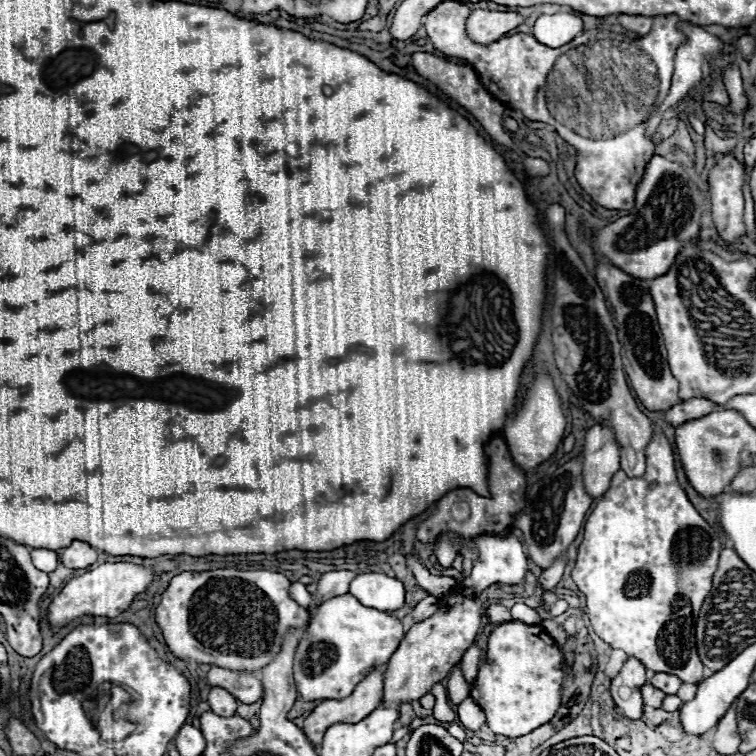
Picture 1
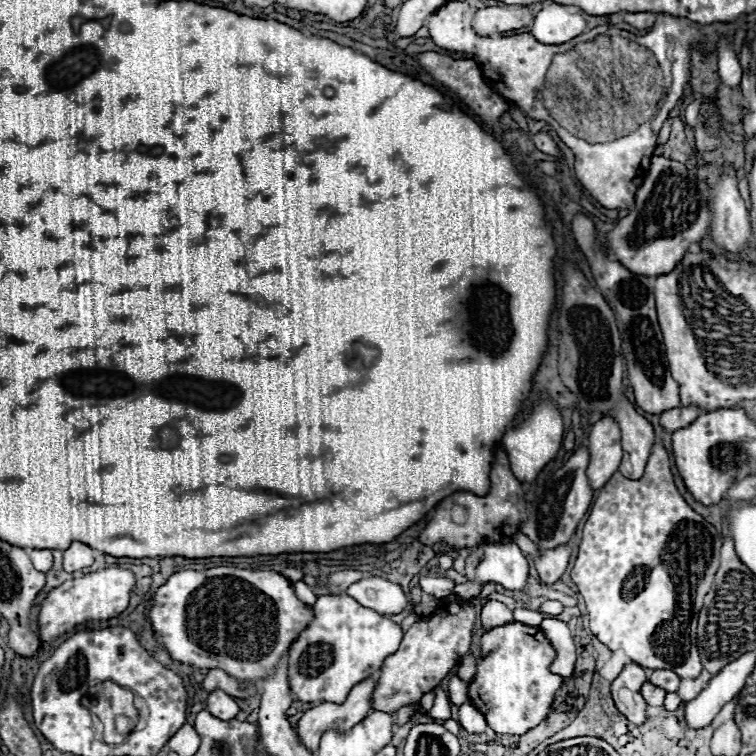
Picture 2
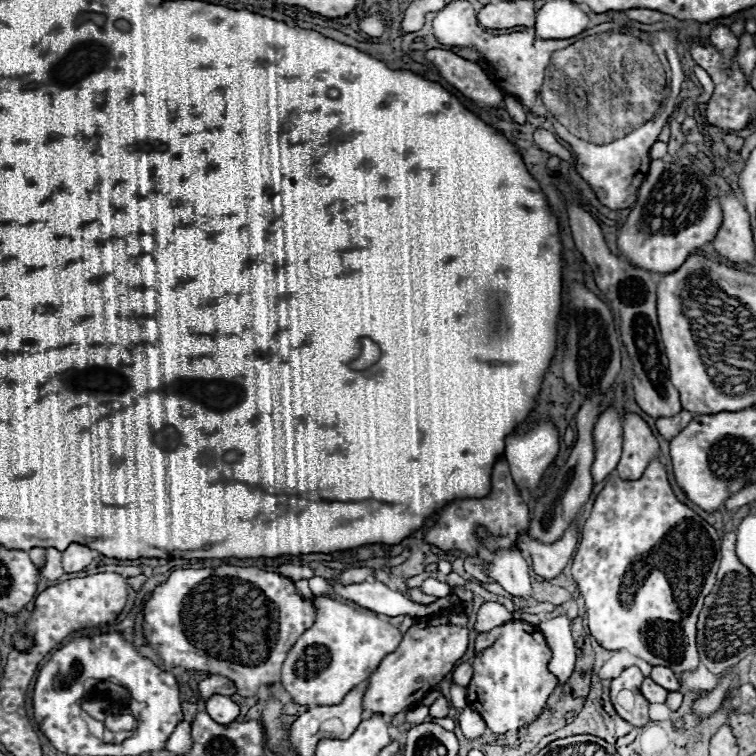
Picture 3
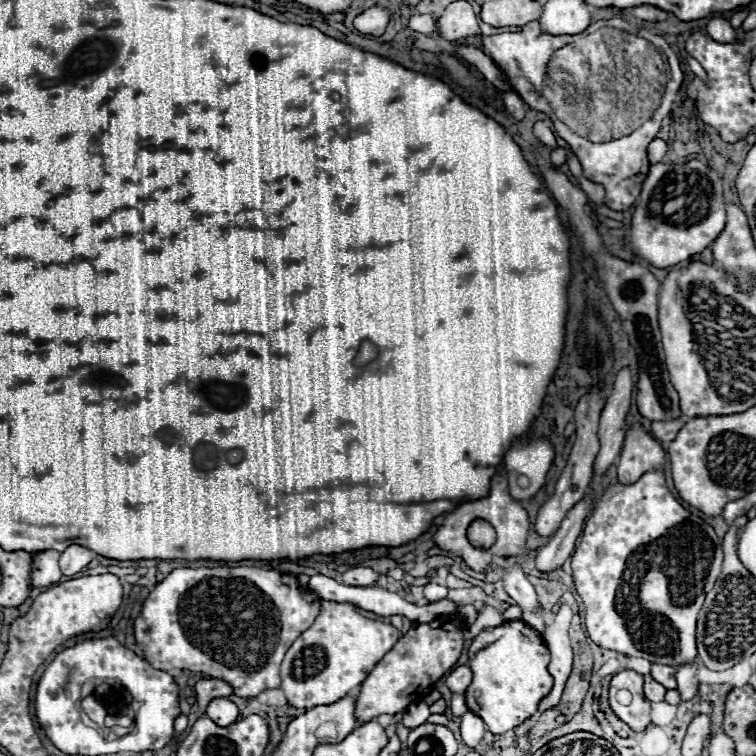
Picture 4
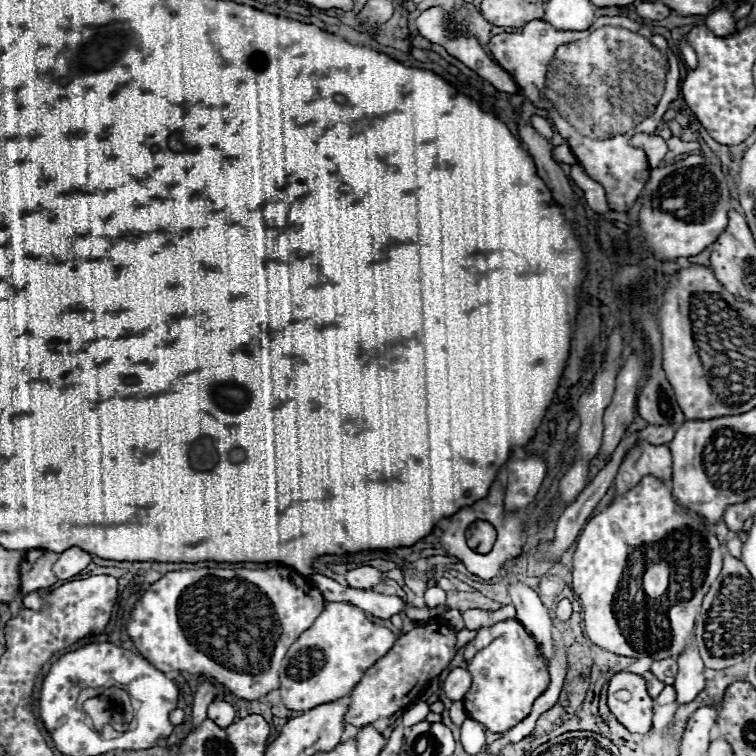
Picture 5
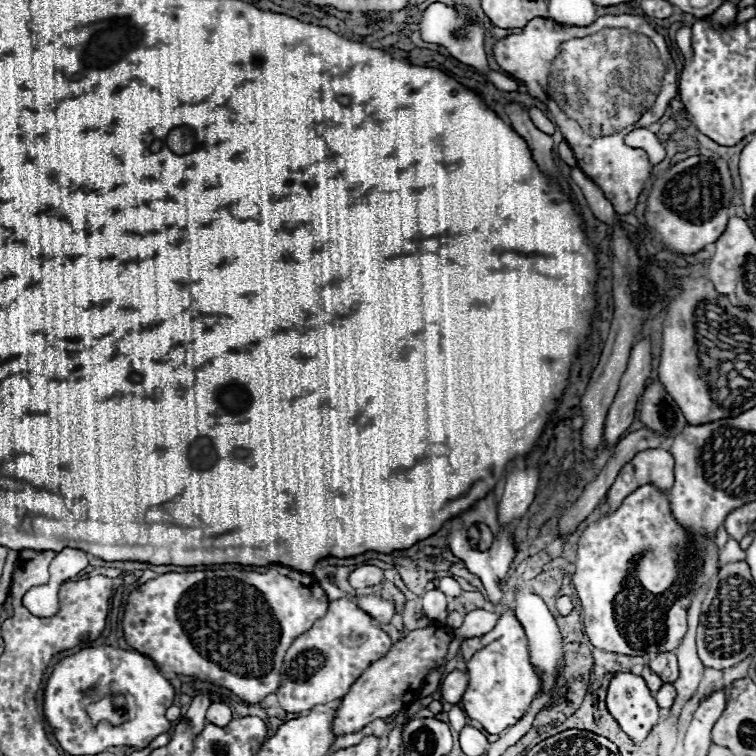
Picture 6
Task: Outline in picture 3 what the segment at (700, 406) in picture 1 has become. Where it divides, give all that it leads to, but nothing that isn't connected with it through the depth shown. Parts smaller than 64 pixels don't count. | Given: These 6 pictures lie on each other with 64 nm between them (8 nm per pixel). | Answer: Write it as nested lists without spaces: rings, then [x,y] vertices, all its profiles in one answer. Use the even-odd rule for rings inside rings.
[[[680,410],[680,412],[674,414],[674,416],[662,416],[662,418],[658,418],[658,420],[656,420],[656,428],[658,428],[658,432],[660,432],[666,440],[670,440],[674,434],[678,434],[682,428],[686,428],[692,418],[694,418],[692,412]]]

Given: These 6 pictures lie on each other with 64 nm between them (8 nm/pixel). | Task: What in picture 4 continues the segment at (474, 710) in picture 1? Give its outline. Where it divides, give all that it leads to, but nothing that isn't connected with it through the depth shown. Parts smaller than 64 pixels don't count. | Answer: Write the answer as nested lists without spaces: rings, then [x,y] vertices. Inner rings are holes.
[[[470,710],[462,716],[460,722],[460,732],[462,732],[462,740],[466,746],[476,748],[478,742],[482,740],[482,720],[476,714],[470,714]]]

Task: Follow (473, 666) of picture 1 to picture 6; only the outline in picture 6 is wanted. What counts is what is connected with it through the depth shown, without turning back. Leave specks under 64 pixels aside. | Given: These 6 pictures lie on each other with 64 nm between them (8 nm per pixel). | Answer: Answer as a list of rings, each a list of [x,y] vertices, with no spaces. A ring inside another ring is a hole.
[[[454,670],[440,684],[442,698],[446,702],[450,702],[450,704],[458,704],[462,694],[466,692],[466,686],[468,686],[468,676],[464,672],[460,672],[460,670]]]

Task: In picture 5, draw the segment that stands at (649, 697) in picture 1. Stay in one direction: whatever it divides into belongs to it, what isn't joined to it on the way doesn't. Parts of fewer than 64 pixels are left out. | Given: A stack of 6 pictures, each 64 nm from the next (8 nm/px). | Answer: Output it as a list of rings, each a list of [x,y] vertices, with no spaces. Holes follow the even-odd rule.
[[[646,672],[646,674],[644,674],[644,680],[646,680],[646,688],[648,688],[650,698],[658,698],[658,696],[660,696],[660,692],[664,690],[662,682],[658,682],[650,672]]]

